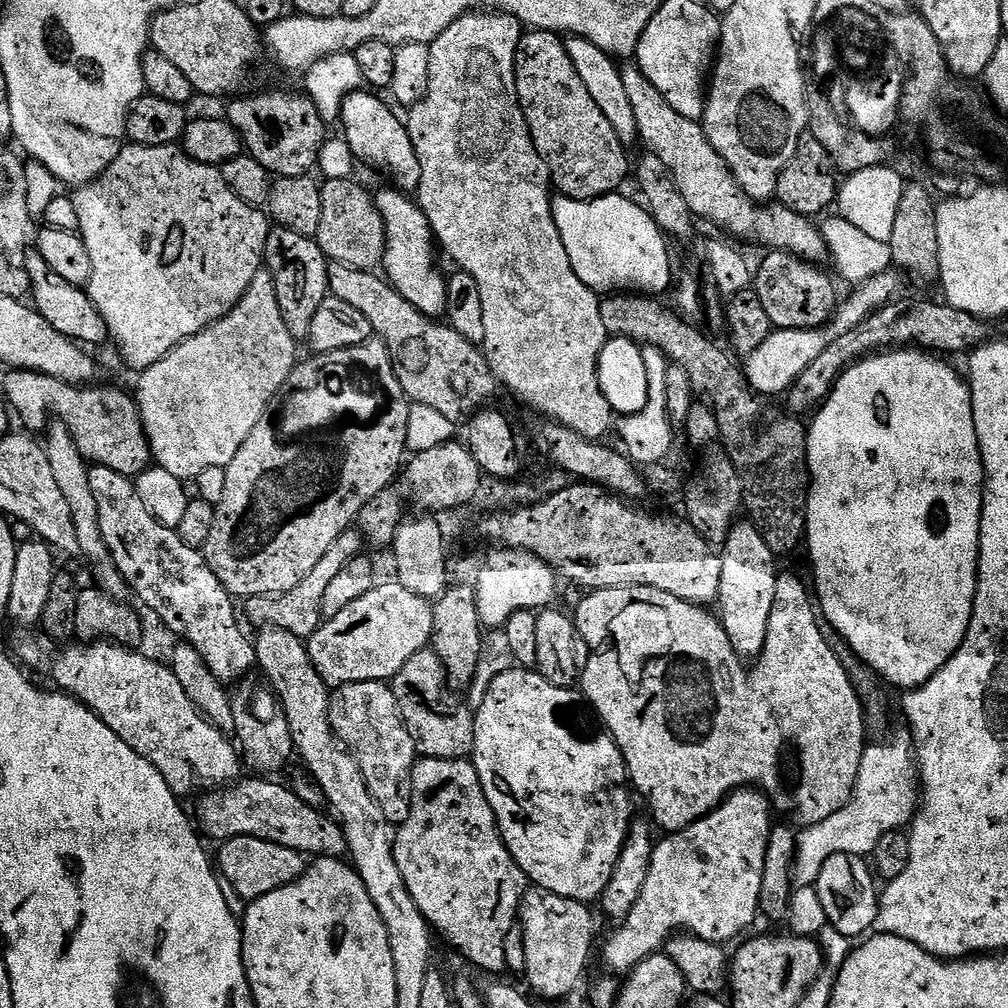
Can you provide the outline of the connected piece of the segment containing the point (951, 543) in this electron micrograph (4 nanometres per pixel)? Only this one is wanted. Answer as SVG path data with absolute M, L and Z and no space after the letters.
M911 346L866 356L857 364L851 364L832 385L827 400L819 405L808 428L810 487L806 548L808 544L808 552L812 555L810 572L815 577L814 596L818 601L819 611L871 672L876 673L885 685L893 684L899 690L921 688L927 680L934 678L934 674L938 674L938 670L942 670L942 666L946 666L946 662L962 646L972 621L976 573L980 570L984 463L974 426L972 389L966 383L965 377L960 377L944 360L947 359Z

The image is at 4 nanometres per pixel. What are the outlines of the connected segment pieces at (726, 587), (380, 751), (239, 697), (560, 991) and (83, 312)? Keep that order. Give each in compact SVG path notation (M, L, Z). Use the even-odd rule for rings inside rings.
M744 518L733 526L722 545L722 582L718 586L716 604L720 625L730 638L730 646L745 662L755 662L766 646L766 626L770 626L770 610L774 606L777 553L770 550L767 540L751 519Z
M382 680L347 684L331 693L328 709L334 734L348 749L348 754L360 763L362 778L366 778L374 802L382 806L382 814L386 814L393 826L406 822L412 809L412 767L418 753L414 738L410 738L400 716L391 687Z
M245 678L235 685L231 693L232 709L234 710L234 740L242 753L242 760L245 765L253 768L256 774L276 774L288 764L288 759L293 759L294 749L290 738L290 722L286 722L286 710L280 705L276 693L272 691L267 683L259 679Z
M535 886L525 891L518 917L518 926L524 931L526 942L526 970L523 975L538 995L545 996L548 1000L560 1000L579 986L580 979L588 968L588 959L592 956L592 912L588 908L591 907L583 900L562 898Z
M34 246L23 249L22 267L26 270L26 275L30 278L31 307L36 309L38 314L42 314L42 318L46 318L46 322L50 322L50 326L54 326L54 330L58 330L58 334L62 334L66 338L75 340L81 346L93 346L92 344L108 344L110 337L108 327L102 318L102 314L98 314L98 310L94 306L94 302L88 297L84 288L74 286L74 282L66 282L54 269L46 263L46 258L42 258L42 254L38 254L38 250Z

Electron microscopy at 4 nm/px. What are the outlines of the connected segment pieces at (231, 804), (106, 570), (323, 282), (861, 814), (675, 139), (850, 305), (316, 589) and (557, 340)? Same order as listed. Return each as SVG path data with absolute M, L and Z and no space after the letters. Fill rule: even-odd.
M241 778L225 787L217 788L213 791L203 793L199 797L200 800L196 804L196 816L194 812L194 820L198 825L199 831L203 833L205 837L213 836L216 839L216 842L223 842L225 840L233 840L239 836L245 836L246 838L262 838L262 842L274 842L274 846L286 846L290 850L298 850L299 852L304 853L305 857L308 858L319 858L321 856L334 856L337 858L344 858L348 856L348 847L346 846L346 834L340 829L339 823L331 815L319 812L316 808L311 808L302 797L299 796L296 792L291 792L284 784L275 784L275 779L272 778L252 778L256 780L247 780L247 778Z
M49 423L46 435L48 435L48 440L46 439L44 444L44 452L50 458L50 471L53 472L54 479L58 481L62 494L66 494L66 502L70 506L70 518L74 518L74 531L78 533L80 553L83 559L88 559L96 567L96 572L100 575L99 587L109 592L111 596L127 597L130 592L128 584L114 566L106 542L102 538L102 530L98 526L98 504L94 502L94 490L90 490L90 478L88 477L90 465L78 450L74 438L70 438L70 430L65 424Z
M279 226L269 231L264 247L264 264L268 273L274 278L274 290L278 294L282 322L286 322L286 330L290 330L290 334L297 342L307 341L310 322L314 322L318 306L322 306L322 302L330 294L329 263L328 257L324 255L313 237L294 234L294 230L286 230Z
M901 730L881 744L869 743L858 766L858 778L850 802L842 806L842 810L830 814L826 822L809 824L803 829L804 833L801 831L797 835L796 857L791 873L793 885L796 888L815 885L816 875L836 852L867 857L874 846L878 846L878 838L911 825L921 795L920 774L911 735Z
M625 63L620 73L626 94L630 97L630 106L634 109L634 120L638 122L640 140L652 147L649 149L655 156L662 158L676 188L682 198L686 198L686 206L690 206L693 217L700 219L701 216L714 227L721 228L740 240L757 240L758 243L765 244L765 249L768 250L790 252L809 262L829 259L821 229L809 217L794 214L794 210L783 208L778 202L751 200L740 188L739 182L732 179L732 172L718 150L710 146L710 138L706 138L703 123L682 118L682 114L678 114L678 110L674 110L674 106L670 106L670 102L666 102L658 90L654 90L654 82L646 78L639 64Z
M889 270L853 287L853 292L845 300L843 297L842 302L837 303L832 319L823 328L775 329L770 338L766 338L766 342L762 342L762 346L758 346L758 350L754 350L754 354L750 354L743 361L747 387L761 397L783 397L788 389L794 386L798 374L802 374L802 370L806 370L806 366L810 366L810 362L814 362L814 358L818 358L818 354L822 354L822 350L826 350L826 346L830 346L834 338L842 338L846 330L854 330L858 322L866 322L870 314L874 314L879 308L885 308L901 295L900 279L902 276L899 271Z
M355 527L346 529L342 534L338 534L338 539L327 548L326 555L319 560L318 566L314 566L314 570L310 570L310 574L306 574L306 578L302 578L302 582L298 582L294 590L284 592L280 596L247 597L243 601L244 608L242 604L243 615L248 615L254 623L260 624L259 626L281 628L301 638L314 635L322 623L322 597L325 596L330 581L340 573L342 566L347 566L348 563L354 562L354 558L362 555L365 548L364 535Z
M469 10L462 18L458 18L438 38L428 45L430 54L430 82L426 94L416 104L411 105L406 123L414 150L417 151L418 165L421 166L421 184L418 191L418 203L432 227L433 237L439 247L448 251L450 259L456 263L457 269L463 270L478 282L478 290L482 293L482 314L486 318L486 338L482 351L488 360L490 370L497 381L504 384L524 404L529 404L544 418L551 418L555 423L564 424L587 440L599 441L613 427L614 413L610 402L606 402L606 394L602 394L602 386L598 382L598 358L604 349L604 343L610 338L606 326L602 326L601 297L574 274L574 266L570 266L570 257L566 254L566 246L562 246L562 234L558 234L558 226L554 222L552 202L554 189L550 183L548 167L532 141L528 123L518 98L516 89L516 51L520 45L522 25L514 17L501 14L496 10Z

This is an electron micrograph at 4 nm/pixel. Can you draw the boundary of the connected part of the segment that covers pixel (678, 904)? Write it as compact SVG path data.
M737 790L710 815L689 828L665 835L665 840L653 847L640 897L622 920L621 928L604 944L604 964L610 971L630 973L648 956L659 953L673 934L691 934L718 945L745 935L743 932L760 912L763 863L766 862L769 832L774 827L774 820L768 817L768 800L763 795L767 796L760 790Z

